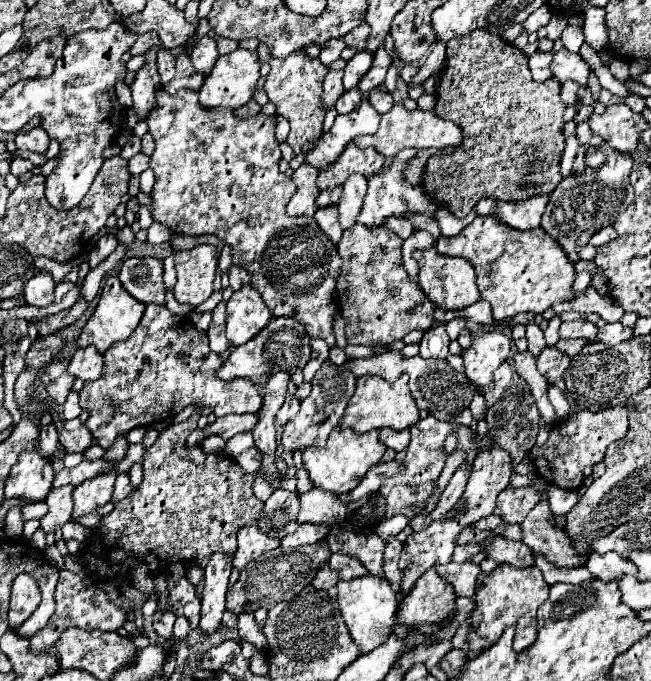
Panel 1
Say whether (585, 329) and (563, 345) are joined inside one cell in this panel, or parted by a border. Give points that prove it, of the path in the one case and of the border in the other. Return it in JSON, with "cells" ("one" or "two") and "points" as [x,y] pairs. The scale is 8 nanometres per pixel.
{"cells":"two","points":[[561,338],[582,338],[591,342]]}

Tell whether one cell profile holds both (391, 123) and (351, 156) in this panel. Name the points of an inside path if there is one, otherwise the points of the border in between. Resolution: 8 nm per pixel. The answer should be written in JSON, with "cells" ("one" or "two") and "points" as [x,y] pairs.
{"cells":"two","points":[[353,142],[360,149],[363,150],[373,147],[374,149],[376,149],[376,151],[378,151],[378,153],[384,155],[388,161]]}

